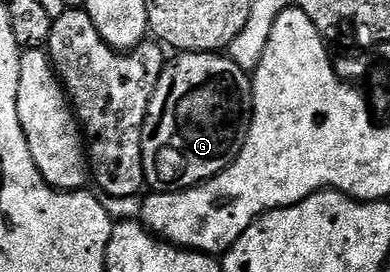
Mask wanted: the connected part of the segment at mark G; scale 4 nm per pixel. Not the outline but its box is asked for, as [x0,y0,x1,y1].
[141,52,253,194]

